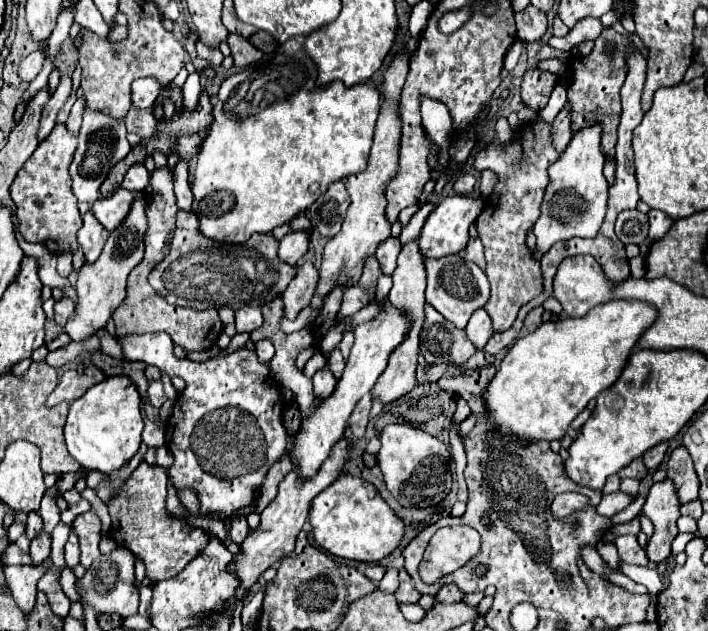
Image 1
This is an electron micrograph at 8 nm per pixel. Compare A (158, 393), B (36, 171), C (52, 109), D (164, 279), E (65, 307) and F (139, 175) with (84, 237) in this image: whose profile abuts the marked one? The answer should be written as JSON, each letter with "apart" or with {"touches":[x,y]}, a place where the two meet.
{"A":"apart","B":{"touches":[78,230]},"C":"apart","D":"apart","E":"apart","F":"apart"}

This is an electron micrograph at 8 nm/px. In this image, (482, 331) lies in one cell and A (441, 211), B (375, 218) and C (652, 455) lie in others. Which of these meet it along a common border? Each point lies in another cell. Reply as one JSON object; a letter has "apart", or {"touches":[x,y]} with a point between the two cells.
{"A":"apart","B":"apart","C":"apart"}

